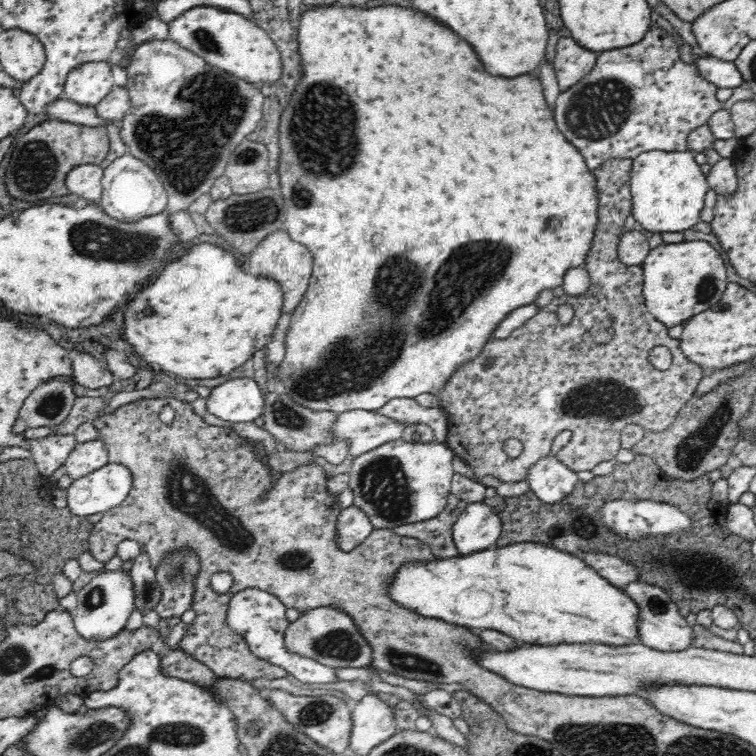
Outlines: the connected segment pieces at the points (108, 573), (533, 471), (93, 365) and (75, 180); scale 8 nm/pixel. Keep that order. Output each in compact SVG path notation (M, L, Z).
M100 570L90 582L77 593L78 606L73 611L74 623L78 632L92 640L106 640L116 636L126 626L130 614L136 610L136 579L132 570Z
M557 455L543 456L526 469L525 481L529 490L544 504L556 504L573 491L578 473L558 459Z
M73 353L73 367L76 382L84 388L97 390L98 388L110 388L117 379L108 368L104 369L102 363L92 355L86 353Z
M82 164L67 179L70 193L79 196L82 204L97 204L101 201L102 180L105 166L101 164Z

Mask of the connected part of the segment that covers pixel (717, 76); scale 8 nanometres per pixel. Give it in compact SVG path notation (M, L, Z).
M715 56L695 58L694 65L701 79L718 89L733 89L743 84L743 76L734 62L724 62Z

